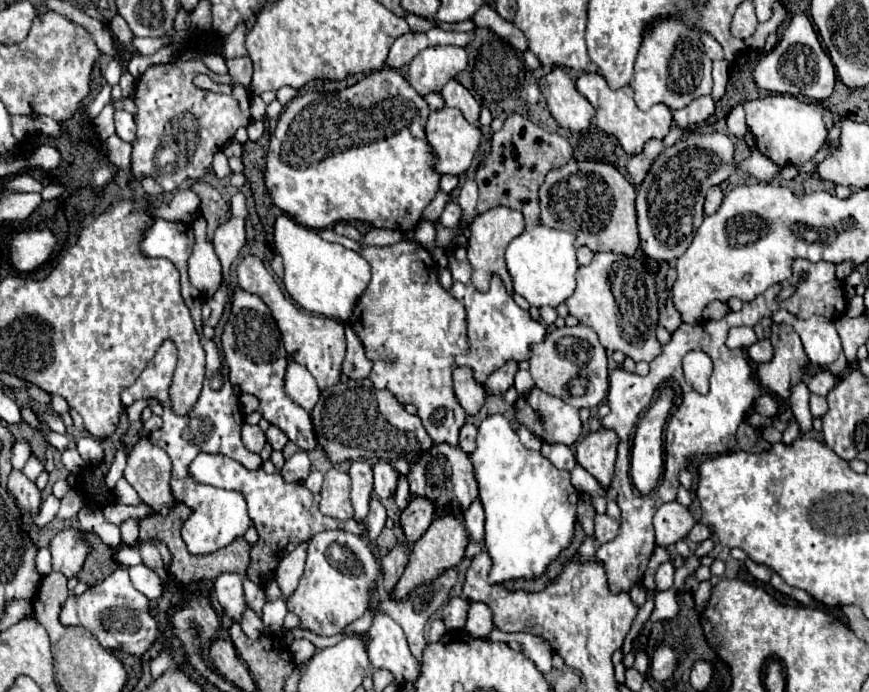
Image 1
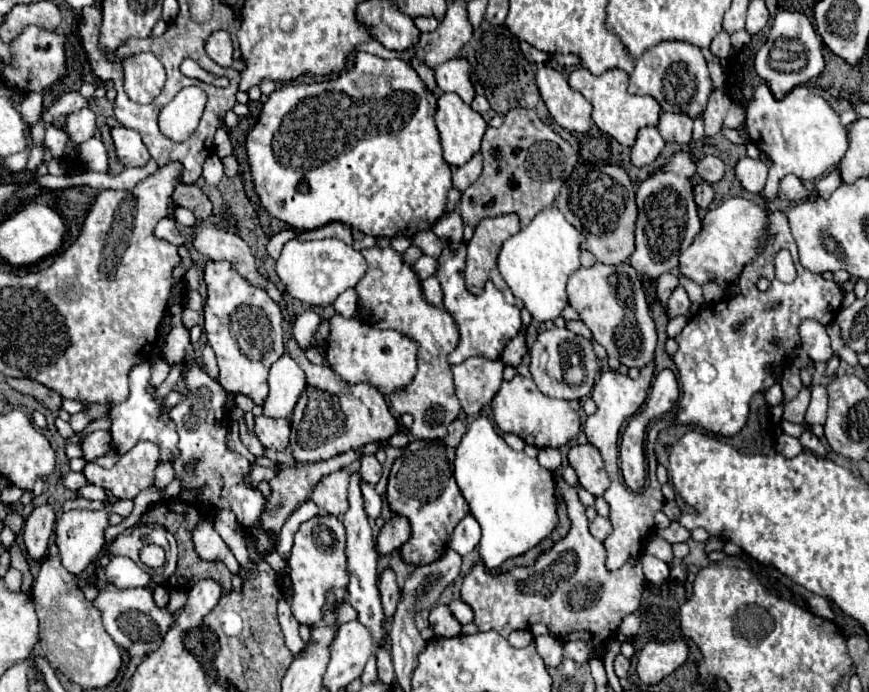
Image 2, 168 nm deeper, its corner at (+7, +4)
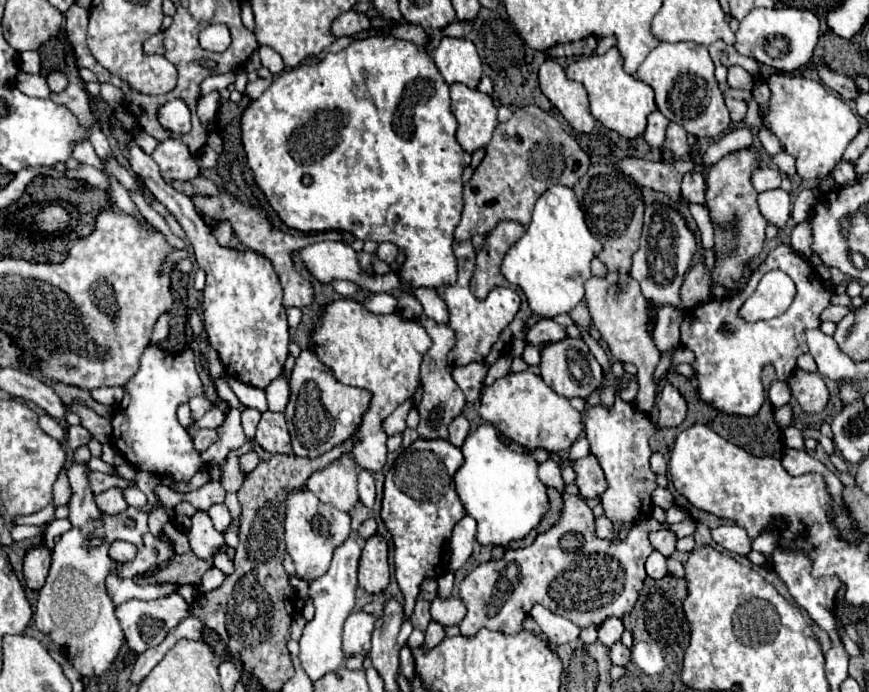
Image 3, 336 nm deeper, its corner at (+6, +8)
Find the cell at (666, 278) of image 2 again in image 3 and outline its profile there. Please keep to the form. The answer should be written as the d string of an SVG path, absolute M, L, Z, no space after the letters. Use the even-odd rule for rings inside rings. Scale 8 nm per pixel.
M662 306L658 310L656 328L652 332L652 338L654 338L654 344L660 350L660 354L672 352L680 344L680 324L682 324L682 320L684 320L682 312L674 310L672 306Z

